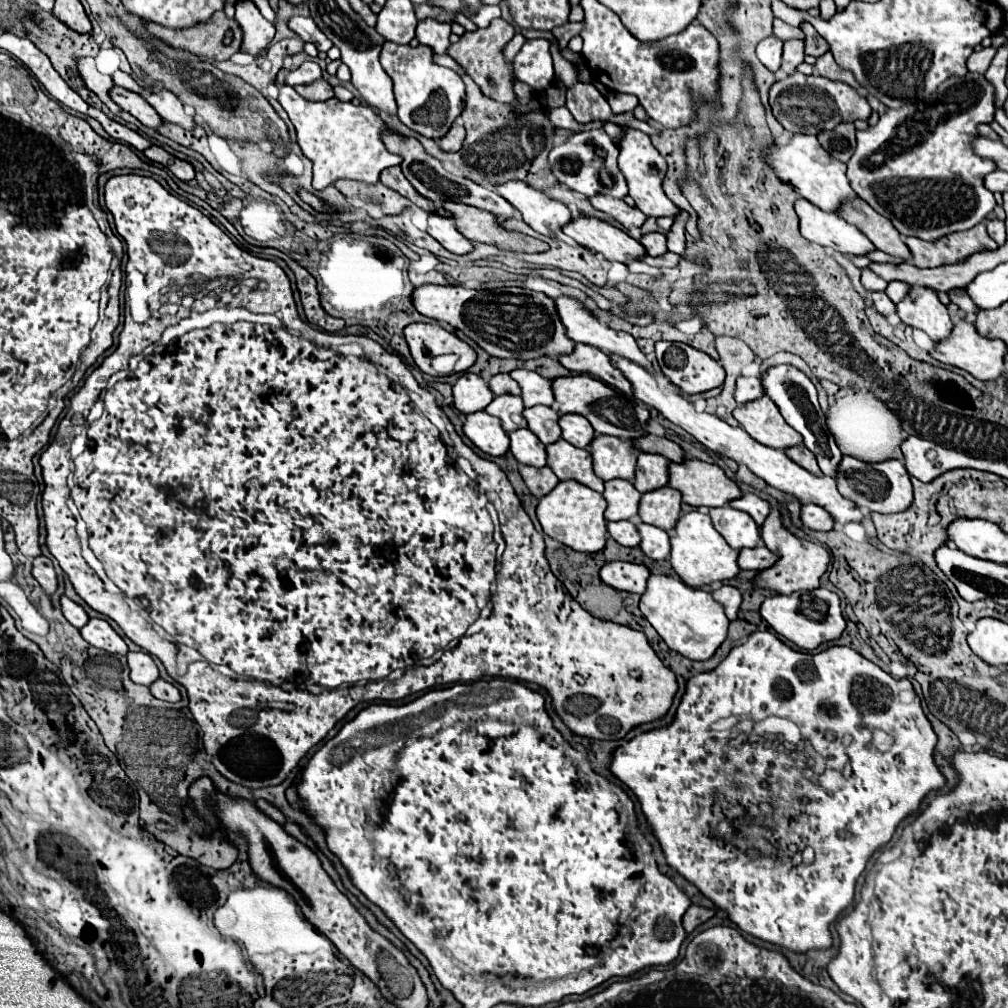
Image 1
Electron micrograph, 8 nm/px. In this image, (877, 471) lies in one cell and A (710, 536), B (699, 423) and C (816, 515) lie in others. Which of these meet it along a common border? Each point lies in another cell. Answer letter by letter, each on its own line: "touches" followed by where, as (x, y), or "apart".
A: apart
B: touches (845, 496)
C: apart

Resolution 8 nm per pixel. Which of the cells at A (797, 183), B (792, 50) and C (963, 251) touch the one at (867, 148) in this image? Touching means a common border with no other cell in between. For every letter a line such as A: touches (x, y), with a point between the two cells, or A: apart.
A: touches (849, 182)
B: apart
C: touches (941, 236)

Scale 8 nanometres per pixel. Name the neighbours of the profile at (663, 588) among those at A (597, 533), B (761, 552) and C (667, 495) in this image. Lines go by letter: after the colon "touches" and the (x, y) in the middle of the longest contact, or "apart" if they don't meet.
A: apart
B: apart
C: apart

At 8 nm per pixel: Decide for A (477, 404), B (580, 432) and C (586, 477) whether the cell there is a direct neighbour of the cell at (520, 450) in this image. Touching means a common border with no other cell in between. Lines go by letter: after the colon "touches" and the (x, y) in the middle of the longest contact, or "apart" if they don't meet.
A: apart
B: apart
C: touches (546, 455)

